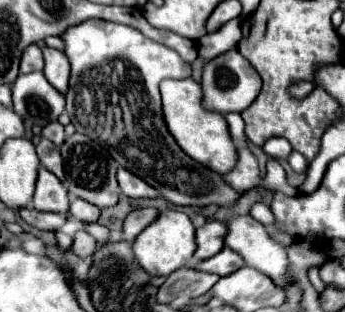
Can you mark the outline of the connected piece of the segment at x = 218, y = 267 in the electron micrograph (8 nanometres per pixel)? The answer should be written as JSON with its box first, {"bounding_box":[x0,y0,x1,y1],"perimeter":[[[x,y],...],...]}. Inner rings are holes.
{"bounding_box":[193,247,243,275],"perimeter":[[[223,247],[221,253],[217,253],[215,257],[209,257],[207,261],[199,261],[197,265],[193,265],[193,269],[197,271],[205,271],[205,273],[215,273],[215,275],[229,275],[233,271],[237,271],[243,265],[243,257],[239,257],[239,253],[235,253],[229,247]]]}

